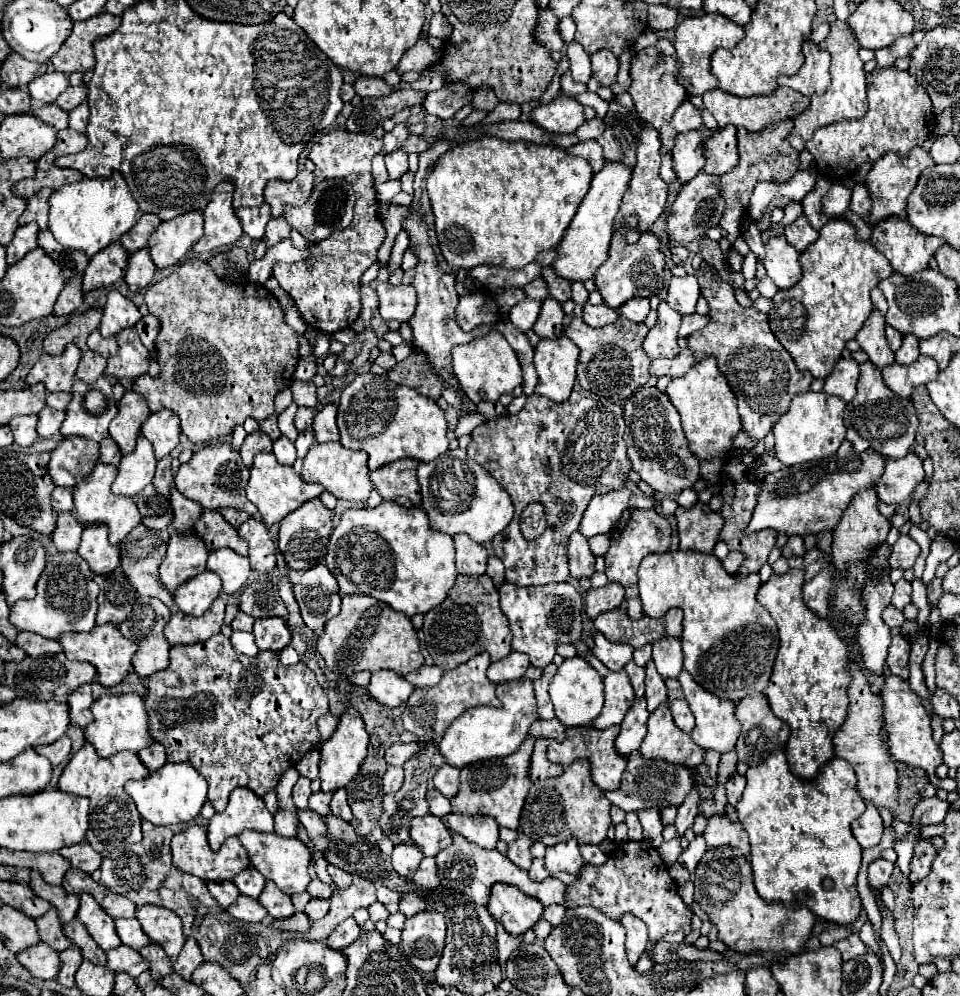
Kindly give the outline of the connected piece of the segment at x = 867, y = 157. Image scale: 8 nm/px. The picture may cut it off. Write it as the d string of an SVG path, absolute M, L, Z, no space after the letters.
M875 68L867 74L869 110L859 120L841 120L815 130L805 148L825 174L847 176L863 162L875 162L887 152L907 156L913 146L921 146L931 136L933 108L927 90L909 74L897 68Z

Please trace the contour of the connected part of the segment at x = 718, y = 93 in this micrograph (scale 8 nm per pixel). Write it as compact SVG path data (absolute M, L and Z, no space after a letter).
M717 88L717 90L709 90L707 94L703 94L703 102L705 102L707 110L717 118L721 128L725 128L727 124L733 124L733 126L745 128L749 132L759 132L765 126L779 122L785 116L795 118L809 106L809 98L803 98L803 94L799 94L791 88L777 88L769 96L751 96L751 98L739 98L739 96L727 94L727 92Z

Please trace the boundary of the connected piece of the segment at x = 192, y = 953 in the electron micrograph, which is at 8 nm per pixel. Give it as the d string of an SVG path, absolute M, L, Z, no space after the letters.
M189 938L181 950L181 954L173 960L173 972L177 972L181 978L189 980L193 970L203 964L203 956L201 956L201 950L197 946L197 942L193 938Z

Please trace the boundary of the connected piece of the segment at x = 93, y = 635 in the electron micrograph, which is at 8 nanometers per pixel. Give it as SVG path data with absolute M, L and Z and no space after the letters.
M111 624L95 626L87 634L61 634L57 638L57 642L61 644L67 658L85 660L85 662L93 664L97 668L97 682L105 688L121 684L123 678L131 672L131 658L135 654L135 644L131 640L123 638L123 634L119 634L117 626L111 626Z

